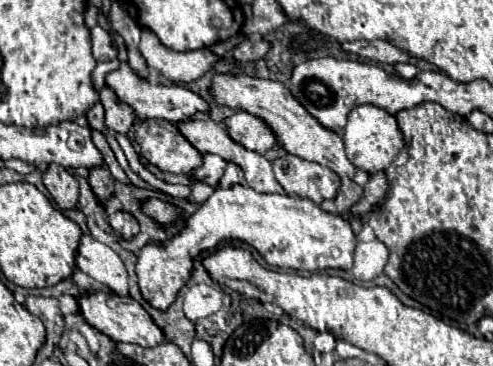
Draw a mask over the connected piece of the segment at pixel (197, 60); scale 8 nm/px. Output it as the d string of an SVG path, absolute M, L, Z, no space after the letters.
M143 28L139 50L151 68L159 70L167 80L173 82L193 82L211 70L217 60L217 56L213 56L207 48L189 52L165 48L149 28Z

